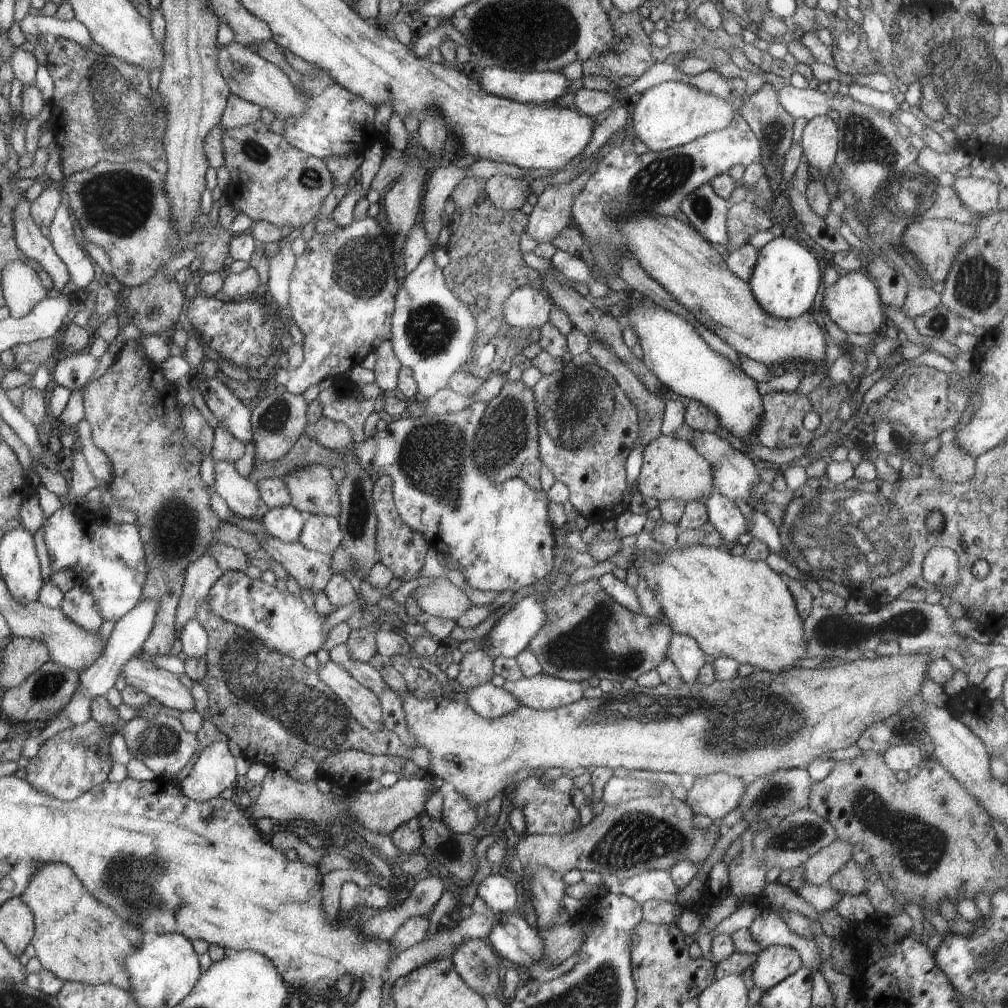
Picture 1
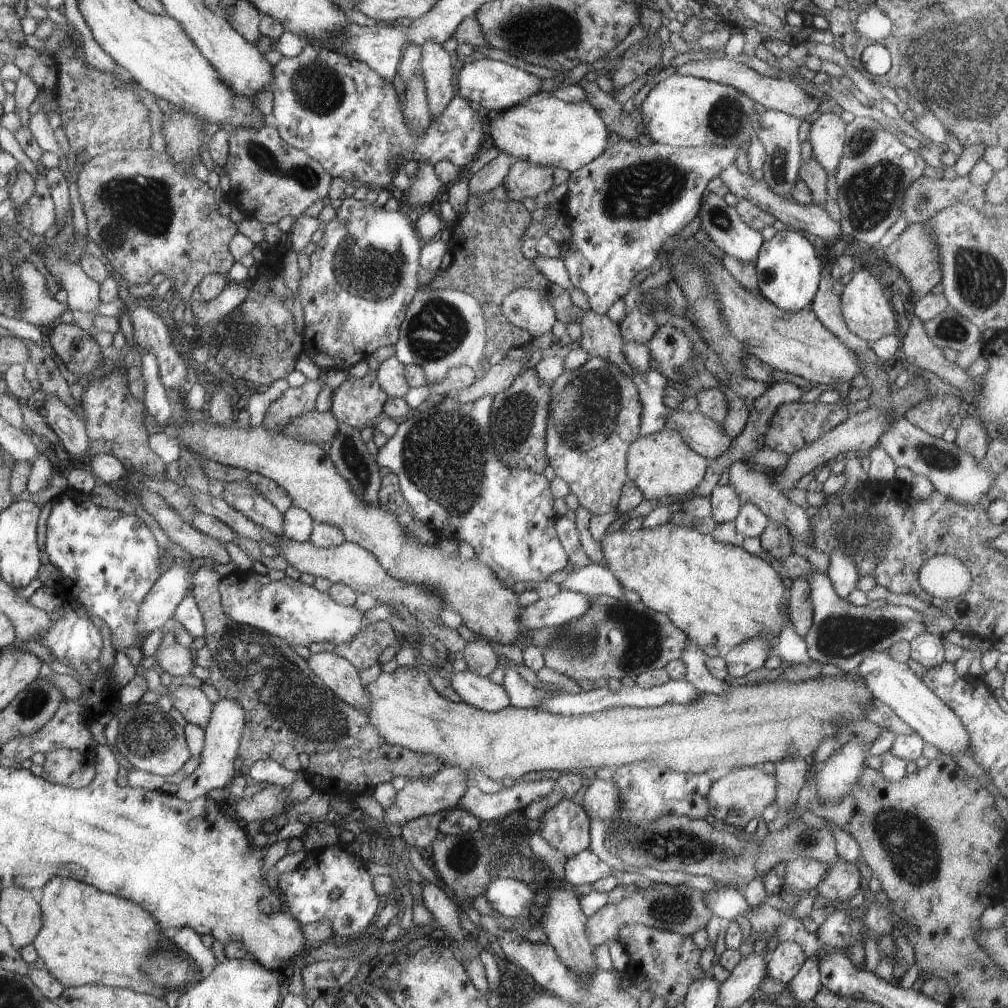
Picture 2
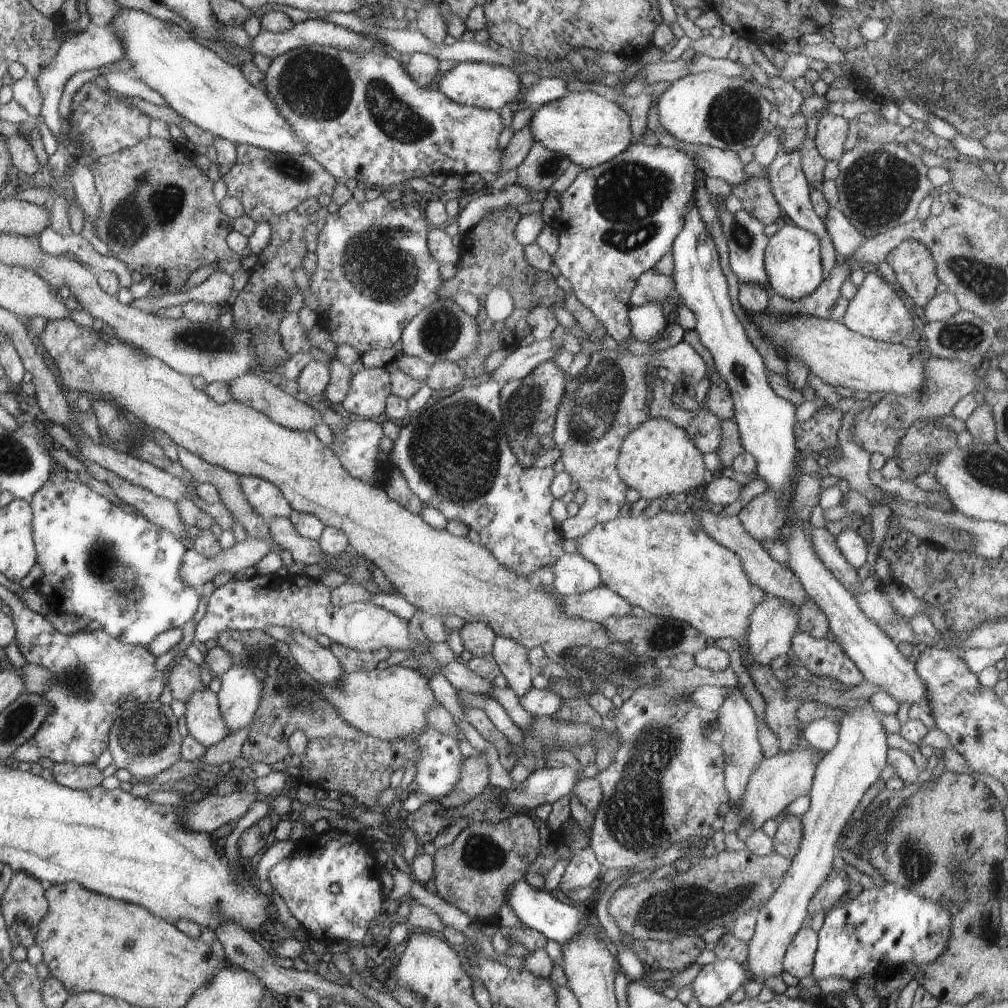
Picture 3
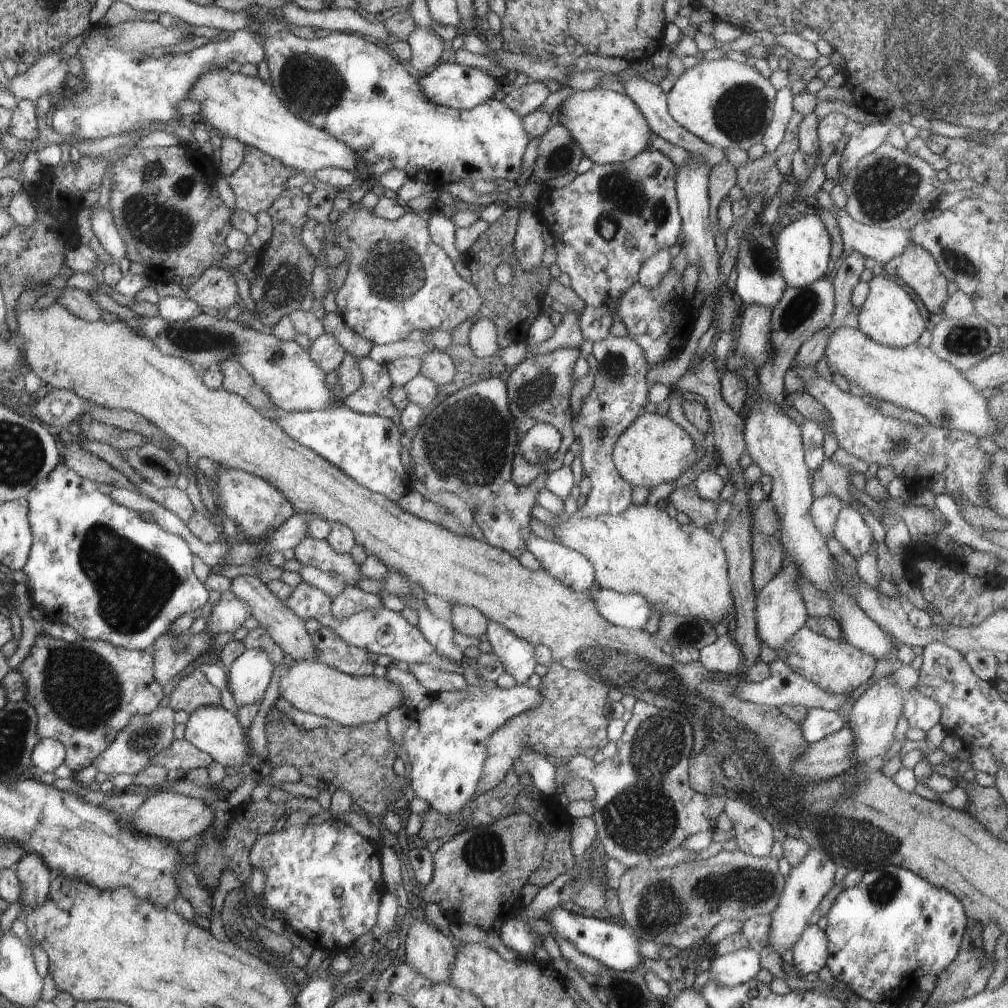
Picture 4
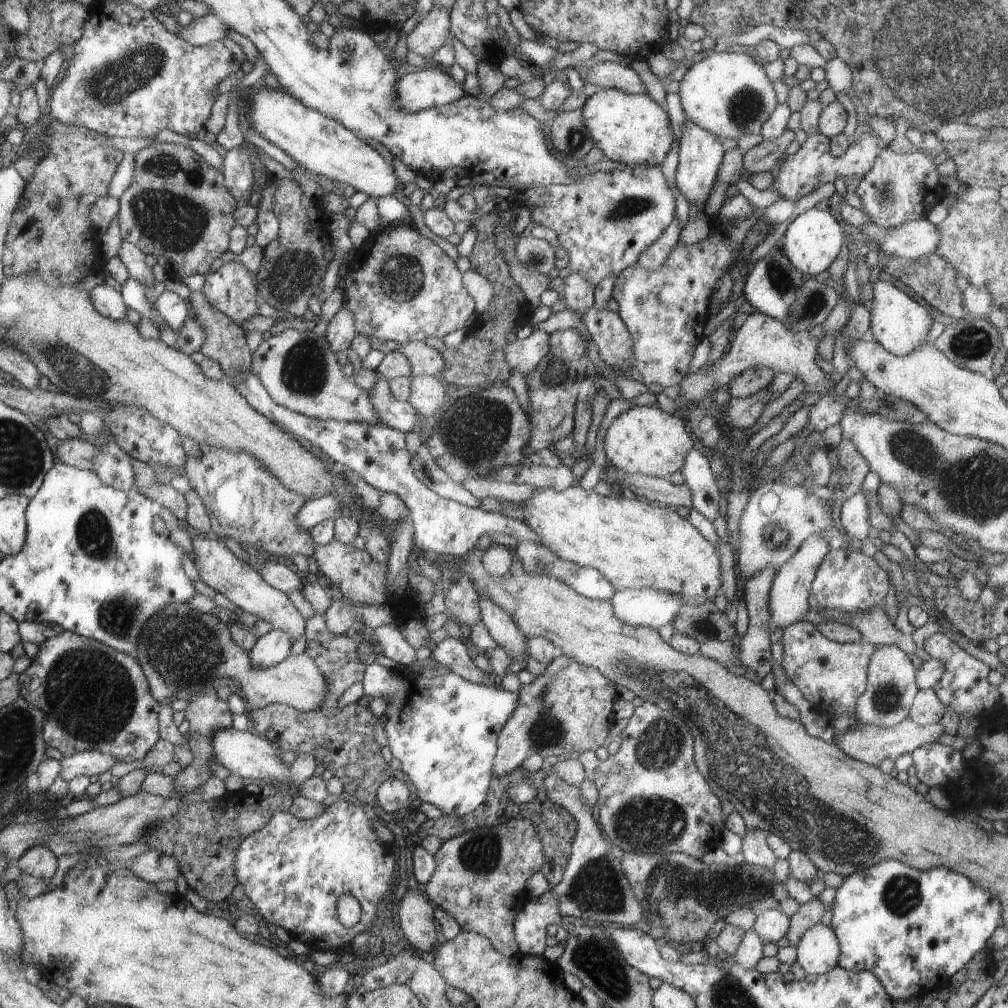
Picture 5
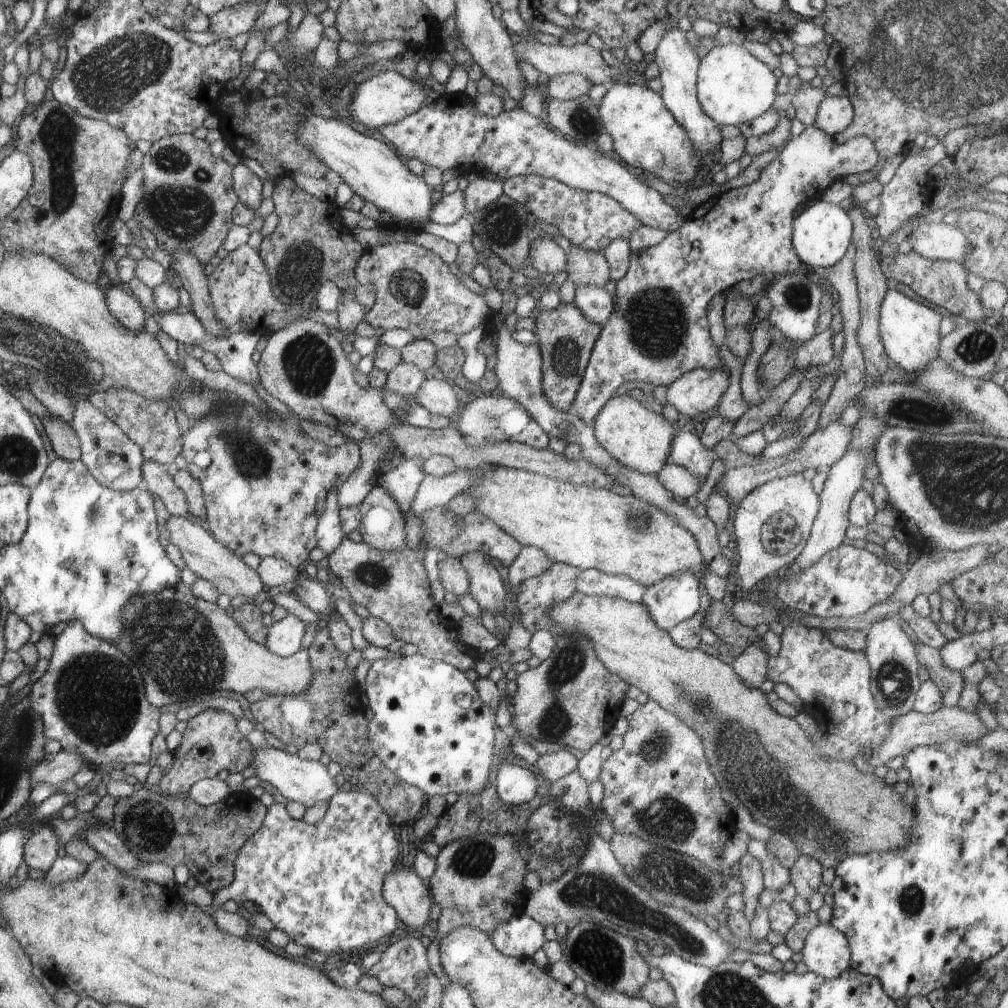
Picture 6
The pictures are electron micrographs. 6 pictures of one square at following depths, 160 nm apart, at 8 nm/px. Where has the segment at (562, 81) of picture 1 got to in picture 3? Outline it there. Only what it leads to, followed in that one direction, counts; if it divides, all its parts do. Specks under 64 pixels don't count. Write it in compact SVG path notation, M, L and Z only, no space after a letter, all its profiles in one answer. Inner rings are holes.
M461 62L449 70L439 82L439 90L454 102L463 105L477 106L499 112L503 106L516 107L519 103L522 82L520 75L504 65L488 64L487 62Z

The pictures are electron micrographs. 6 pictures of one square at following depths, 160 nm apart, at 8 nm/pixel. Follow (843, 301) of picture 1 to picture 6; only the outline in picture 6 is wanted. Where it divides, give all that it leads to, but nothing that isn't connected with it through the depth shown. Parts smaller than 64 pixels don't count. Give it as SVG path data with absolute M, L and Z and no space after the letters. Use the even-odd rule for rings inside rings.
M890 287L880 308L880 338L892 365L913 375L930 366L932 360L940 358L942 338L939 330L942 319L936 310L910 300L902 292Z

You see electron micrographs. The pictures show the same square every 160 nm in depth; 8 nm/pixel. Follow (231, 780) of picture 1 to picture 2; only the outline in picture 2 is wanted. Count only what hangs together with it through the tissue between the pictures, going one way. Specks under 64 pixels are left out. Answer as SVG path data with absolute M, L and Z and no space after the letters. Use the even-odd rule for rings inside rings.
M220 699L216 705L213 706L213 711L209 723L205 726L205 743L204 748L200 754L200 764L196 770L192 771L178 785L176 796L188 802L195 798L208 795L210 790L220 788L226 790L231 780L236 774L241 773L243 770L240 766L236 765L236 758L238 758L239 742L243 733L245 720L244 709L230 699Z

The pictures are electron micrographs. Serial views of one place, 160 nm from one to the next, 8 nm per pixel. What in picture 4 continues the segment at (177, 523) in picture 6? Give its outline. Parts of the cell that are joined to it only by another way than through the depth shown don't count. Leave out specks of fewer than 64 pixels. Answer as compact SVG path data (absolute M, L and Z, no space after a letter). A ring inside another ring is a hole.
M242 575L232 580L231 588L234 594L239 595L244 602L251 607L251 613L268 634L275 639L276 643L283 649L283 653L291 656L294 662L319 662L319 652L312 640L311 635L306 631L305 620L302 620L292 609L289 609L270 589L267 584L258 577Z

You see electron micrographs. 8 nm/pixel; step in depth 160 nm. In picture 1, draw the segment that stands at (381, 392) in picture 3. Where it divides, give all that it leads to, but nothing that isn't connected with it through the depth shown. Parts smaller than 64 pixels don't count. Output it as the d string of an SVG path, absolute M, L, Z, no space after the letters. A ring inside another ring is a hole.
M334 381L329 388L317 395L321 402L323 416L333 421L347 424L352 429L353 440L356 443L365 441L363 433L368 416L383 409L385 400L380 394L376 398L366 399L356 390L345 389L345 383Z

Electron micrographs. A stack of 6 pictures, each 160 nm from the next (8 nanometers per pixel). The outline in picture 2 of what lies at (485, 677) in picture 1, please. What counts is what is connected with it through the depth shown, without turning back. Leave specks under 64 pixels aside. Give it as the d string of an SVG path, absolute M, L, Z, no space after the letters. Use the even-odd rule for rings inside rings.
M482 636L467 642L463 651L463 660L467 664L467 670L474 674L488 677L499 666L499 658L494 648L490 646L490 640Z

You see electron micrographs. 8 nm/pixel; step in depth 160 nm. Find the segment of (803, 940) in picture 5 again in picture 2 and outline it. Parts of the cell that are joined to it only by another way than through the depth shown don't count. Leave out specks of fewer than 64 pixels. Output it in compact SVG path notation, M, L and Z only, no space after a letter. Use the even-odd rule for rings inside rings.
M782 941L771 952L772 959L767 964L767 976L778 982L790 982L800 972L806 962L805 952L798 943Z

